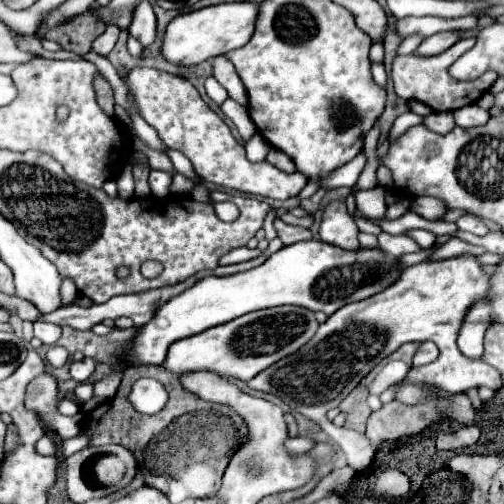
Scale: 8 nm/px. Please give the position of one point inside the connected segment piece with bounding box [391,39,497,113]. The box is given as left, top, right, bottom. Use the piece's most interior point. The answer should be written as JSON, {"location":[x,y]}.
{"location":[427,79]}

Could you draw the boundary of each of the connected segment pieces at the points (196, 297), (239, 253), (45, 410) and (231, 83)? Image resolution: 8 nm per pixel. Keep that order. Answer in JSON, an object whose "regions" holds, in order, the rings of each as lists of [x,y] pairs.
{"regions":[[[[317,239],[299,241],[281,247],[263,265],[251,271],[229,277],[205,277],[189,291],[183,291],[181,295],[167,301],[161,309],[157,309],[155,317],[135,335],[127,359],[131,365],[161,365],[171,343],[265,307],[299,305],[311,311],[333,315],[337,309],[349,303],[367,299],[369,295],[383,291],[399,279],[401,271],[403,267],[399,265],[399,261],[395,257],[387,257],[381,249],[345,251]]],[[[237,247],[233,251],[229,251],[227,255],[221,257],[221,265],[233,265],[233,263],[243,263],[243,261],[249,261],[249,259],[255,259],[259,257],[261,251],[259,249],[249,249],[249,247]]],[[[39,375],[26,388],[25,406],[28,410],[35,410],[42,423],[45,423],[47,431],[55,431],[55,435],[63,441],[69,437],[75,437],[79,433],[79,421],[81,413],[75,417],[65,417],[57,410],[58,384],[51,376]]],[[[215,57],[213,59],[213,77],[227,89],[229,97],[235,99],[239,105],[247,105],[247,91],[241,83],[233,63],[227,57]]]]}

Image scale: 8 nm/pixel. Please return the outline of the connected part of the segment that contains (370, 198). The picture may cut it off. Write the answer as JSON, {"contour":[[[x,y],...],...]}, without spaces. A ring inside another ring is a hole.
{"contour":[[[375,187],[375,189],[363,191],[363,207],[367,207],[365,217],[381,219],[385,215],[385,209],[387,209],[385,189],[383,187]]]}

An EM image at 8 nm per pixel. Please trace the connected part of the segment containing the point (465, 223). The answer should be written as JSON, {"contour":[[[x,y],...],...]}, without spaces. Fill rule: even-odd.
{"contour":[[[475,215],[459,217],[457,227],[459,227],[459,231],[469,231],[469,233],[475,233],[475,235],[487,235],[489,233],[489,229]]]}

